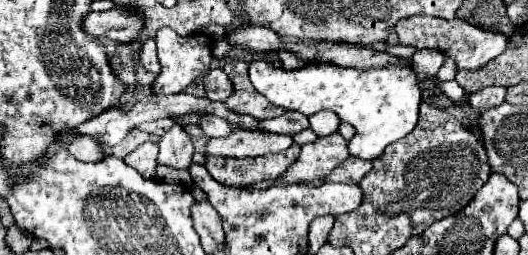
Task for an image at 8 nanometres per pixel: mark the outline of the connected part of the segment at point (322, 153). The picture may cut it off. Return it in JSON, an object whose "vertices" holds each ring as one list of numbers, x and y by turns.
{"vertices":[[339,133,319,137,315,143,301,147,301,155,291,169,279,181,265,181,257,187,269,187,273,183,319,183,331,169,347,159,347,141]]}

